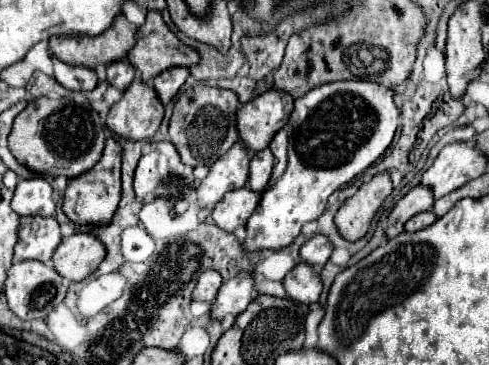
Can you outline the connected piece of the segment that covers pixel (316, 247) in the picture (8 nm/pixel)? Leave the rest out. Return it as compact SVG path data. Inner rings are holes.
M313 236L309 242L301 246L301 260L313 268L321 268L329 260L331 252L333 246L325 236Z

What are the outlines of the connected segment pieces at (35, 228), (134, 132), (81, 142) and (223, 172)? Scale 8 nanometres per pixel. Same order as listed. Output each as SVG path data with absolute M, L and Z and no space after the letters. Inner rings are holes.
M21 218L19 242L13 260L39 260L49 262L53 250L59 246L61 234L55 218Z
M135 78L123 92L121 100L111 106L107 126L125 138L147 140L157 132L163 112L165 108L155 88L141 78Z
M35 98L27 108L15 118L13 130L9 134L9 150L13 156L37 174L67 176L75 178L91 170L103 154L105 146L105 124L97 110L91 106L81 106L65 98Z
M237 140L209 170L207 178L197 188L201 206L215 206L227 192L243 188L249 178L249 154L245 144Z

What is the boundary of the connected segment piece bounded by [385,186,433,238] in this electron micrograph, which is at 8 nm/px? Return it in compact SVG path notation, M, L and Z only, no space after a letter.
M415 186L411 188L391 210L389 218L387 218L387 230L385 230L385 236L387 238L395 238L397 234L403 232L403 226L405 222L419 214L419 212L425 212L425 210L431 210L433 208L433 194L431 190L423 188L423 186Z

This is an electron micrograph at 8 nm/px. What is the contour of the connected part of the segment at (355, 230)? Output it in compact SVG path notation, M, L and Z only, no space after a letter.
M387 172L377 174L369 182L361 184L355 196L347 198L335 214L335 226L339 234L343 234L343 238L349 242L361 240L367 234L377 208L391 194L391 190L393 184Z

